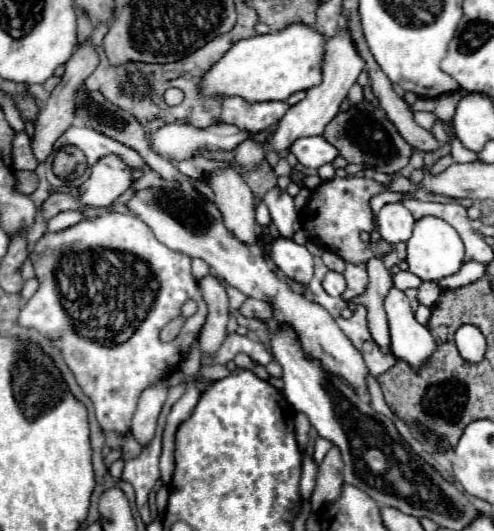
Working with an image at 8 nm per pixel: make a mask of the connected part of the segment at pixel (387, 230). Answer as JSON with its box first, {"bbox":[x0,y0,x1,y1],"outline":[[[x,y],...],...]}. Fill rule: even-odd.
{"bbox":[376,202,414,244],"outline":[[[402,202],[384,204],[382,210],[376,214],[376,228],[380,236],[390,244],[406,242],[412,234],[412,226],[414,226],[414,218],[410,210],[404,208]]]}

